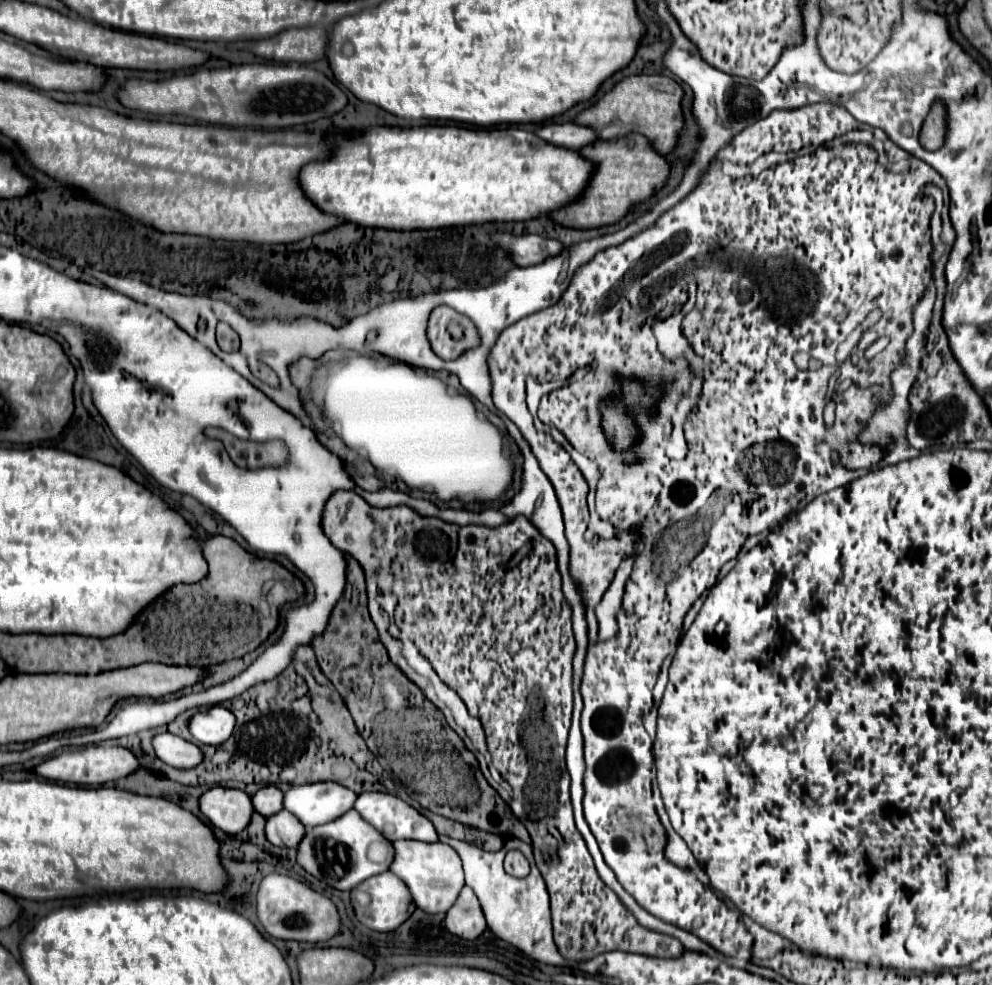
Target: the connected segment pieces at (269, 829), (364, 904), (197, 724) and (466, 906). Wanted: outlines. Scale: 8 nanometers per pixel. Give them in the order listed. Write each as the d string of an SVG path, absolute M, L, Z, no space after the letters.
M286 809L270 815L266 819L266 839L278 847L296 847L304 837L302 823Z
M390 871L362 881L356 889L350 891L350 901L352 901L352 909L354 909L356 919L372 931L394 931L416 909L410 893L408 893L408 887L398 877L394 877Z
M210 705L196 711L188 721L188 731L196 743L220 745L234 729L234 715L222 705Z
M464 887L456 899L456 903L448 909L446 929L462 939L476 939L486 929L486 919L482 915L480 903L470 887Z

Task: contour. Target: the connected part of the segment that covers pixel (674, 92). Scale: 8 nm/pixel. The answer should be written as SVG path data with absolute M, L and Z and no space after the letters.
M632 75L616 83L602 99L576 115L576 125L590 127L598 139L616 139L632 131L642 133L654 151L666 155L676 145L676 133L682 127L682 87L664 75Z

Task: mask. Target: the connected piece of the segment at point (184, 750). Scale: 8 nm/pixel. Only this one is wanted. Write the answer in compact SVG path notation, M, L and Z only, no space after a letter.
M172 733L154 735L152 747L160 761L178 769L192 769L202 761L202 753L194 743L188 743Z

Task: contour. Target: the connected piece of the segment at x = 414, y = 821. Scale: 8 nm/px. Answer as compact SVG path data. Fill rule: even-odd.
M362 793L358 795L354 809L362 813L362 819L380 831L388 841L416 839L434 843L438 841L434 825L402 799L388 793Z

